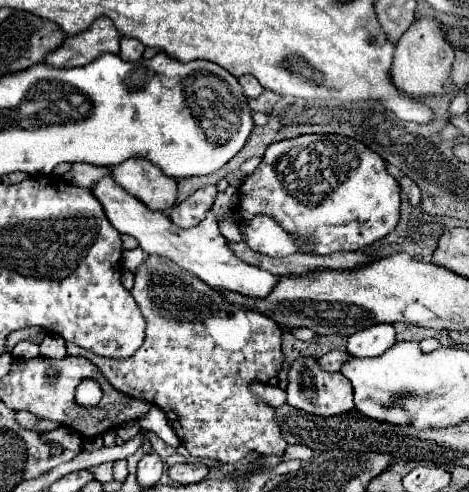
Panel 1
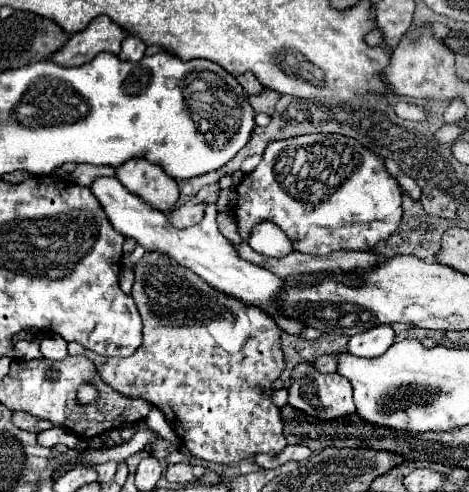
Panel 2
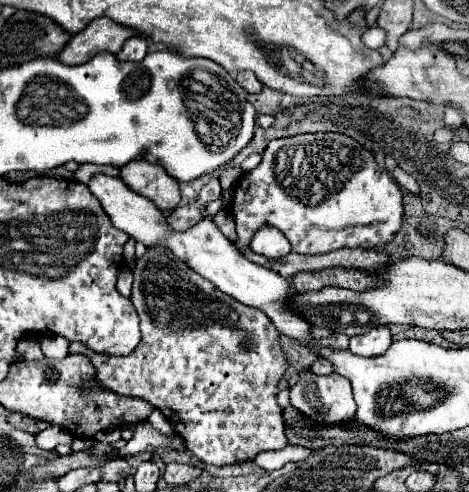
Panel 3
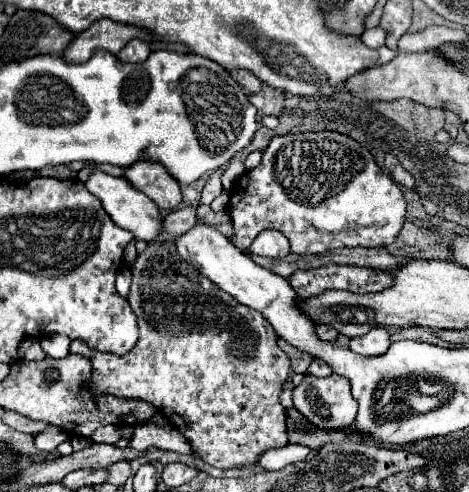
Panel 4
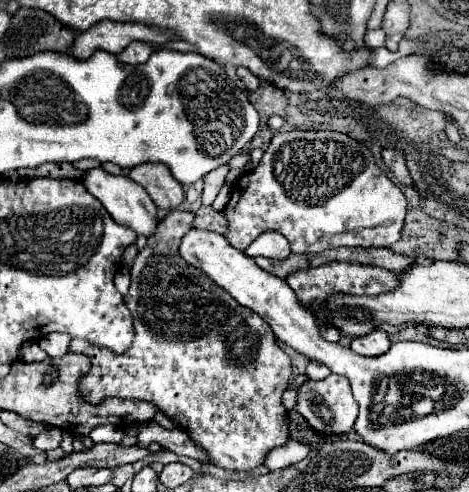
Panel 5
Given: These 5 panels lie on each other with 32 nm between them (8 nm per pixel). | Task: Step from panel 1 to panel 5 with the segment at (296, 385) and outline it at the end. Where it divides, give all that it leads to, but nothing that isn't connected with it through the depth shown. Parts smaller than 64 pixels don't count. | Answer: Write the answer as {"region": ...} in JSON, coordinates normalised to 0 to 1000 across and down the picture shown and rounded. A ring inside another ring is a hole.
{"region":[[[708,760],[691,772],[665,772],[665,768],[648,772],[648,780],[635,789],[635,801],[631,801],[631,837],[640,837],[670,874],[687,882],[729,886],[751,874],[755,854],[763,846],[763,821],[751,809],[742,772]]]}

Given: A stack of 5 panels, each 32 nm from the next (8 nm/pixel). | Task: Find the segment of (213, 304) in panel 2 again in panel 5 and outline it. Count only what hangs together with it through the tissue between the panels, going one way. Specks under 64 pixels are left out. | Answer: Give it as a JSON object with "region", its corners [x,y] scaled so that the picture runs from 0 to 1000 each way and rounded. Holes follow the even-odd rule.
{"region":[[[405,427],[362,431],[337,455],[328,480],[333,492],[316,492],[311,504],[294,512],[277,549],[286,553],[281,577],[264,602],[290,667],[290,691],[273,715],[243,720],[188,699],[183,691],[154,691],[149,715],[183,720],[196,732],[192,760],[171,772],[171,801],[192,821],[217,817],[235,805],[324,817],[371,858],[375,870],[392,874],[409,898],[443,923],[448,943],[482,955],[537,955],[559,943],[563,927],[580,911],[614,898],[614,837],[601,825],[597,805],[610,793],[623,760],[618,728],[593,703],[571,654],[563,654],[546,634],[512,622],[486,593],[443,569],[435,553],[422,553],[405,541],[362,545],[362,528],[337,533],[345,524],[333,520],[333,504],[380,500],[384,480],[392,480],[409,455],[414,435]]]}

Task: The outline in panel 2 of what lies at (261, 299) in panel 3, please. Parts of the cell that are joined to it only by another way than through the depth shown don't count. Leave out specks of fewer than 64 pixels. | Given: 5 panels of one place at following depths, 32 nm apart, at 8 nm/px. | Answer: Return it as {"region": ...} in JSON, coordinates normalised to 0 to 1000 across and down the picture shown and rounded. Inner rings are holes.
{"region":[[[217,358],[209,366],[200,366],[200,374],[192,378],[196,394],[209,402],[209,411],[217,415],[230,447],[239,451],[239,459],[260,472],[264,480],[277,480],[286,488],[294,488],[294,496],[311,508],[311,512],[341,512],[362,520],[367,528],[375,528],[384,541],[409,549],[414,557],[422,557],[435,573],[443,573],[452,585],[503,602],[516,614],[529,614],[537,622],[563,626],[597,663],[597,671],[614,675],[614,679],[635,679],[648,659],[627,659],[623,650],[606,650],[593,646],[580,626],[576,626],[576,606],[601,585],[606,569],[584,561],[580,553],[571,553],[567,545],[554,545],[546,537],[529,537],[525,528],[512,528],[503,520],[499,500],[469,476],[465,455],[461,455],[461,415],[443,419],[439,443],[418,455],[405,459],[401,467],[380,467],[371,463],[358,443],[341,431],[341,427],[324,427],[320,415],[307,415],[307,407],[299,407],[294,398],[281,398],[247,362],[230,362]]]}

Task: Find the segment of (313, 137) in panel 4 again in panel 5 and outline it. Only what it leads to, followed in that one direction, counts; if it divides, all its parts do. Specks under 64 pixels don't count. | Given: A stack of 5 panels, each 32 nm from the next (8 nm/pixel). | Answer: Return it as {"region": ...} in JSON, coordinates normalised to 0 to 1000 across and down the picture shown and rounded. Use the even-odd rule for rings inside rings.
{"region":[[[704,264],[588,272],[567,309],[554,301],[533,309],[529,333],[550,337],[507,362],[495,382],[495,402],[478,423],[490,459],[478,480],[507,508],[525,508],[567,467],[606,476],[627,516],[678,516],[725,500],[832,500],[853,484],[866,439],[866,402],[857,386],[802,337],[793,309],[738,272]]]}

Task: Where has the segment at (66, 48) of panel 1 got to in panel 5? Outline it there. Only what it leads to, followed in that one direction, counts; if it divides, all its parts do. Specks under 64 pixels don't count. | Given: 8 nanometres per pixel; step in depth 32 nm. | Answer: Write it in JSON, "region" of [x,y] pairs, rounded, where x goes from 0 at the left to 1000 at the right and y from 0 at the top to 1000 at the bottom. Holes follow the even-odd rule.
{"region":[[[217,41],[192,53],[183,65],[171,65],[154,98],[145,102],[145,110],[158,114],[162,122],[183,122],[205,102],[230,102],[235,110],[252,110],[281,81],[303,81],[316,89],[350,89],[362,77],[367,69],[333,65],[333,57],[316,57],[307,49],[264,49],[264,45]]]}

